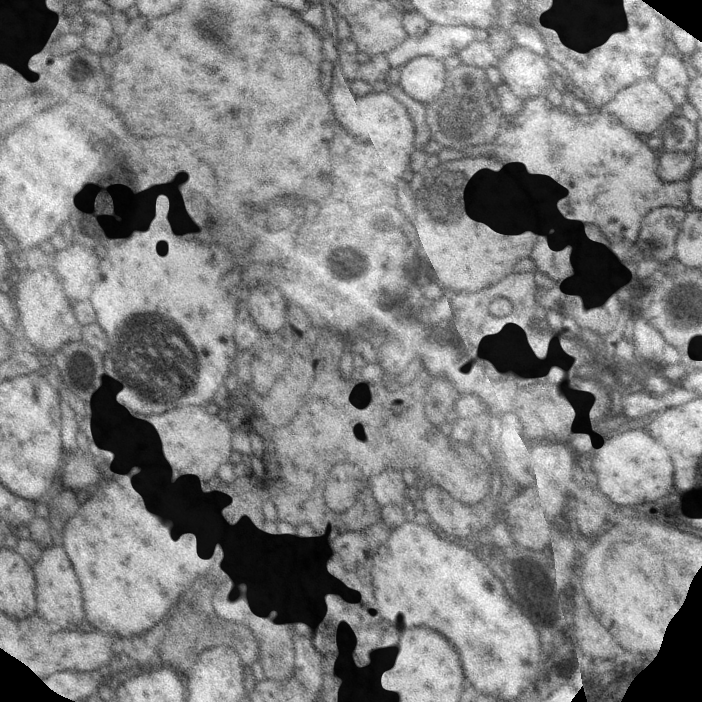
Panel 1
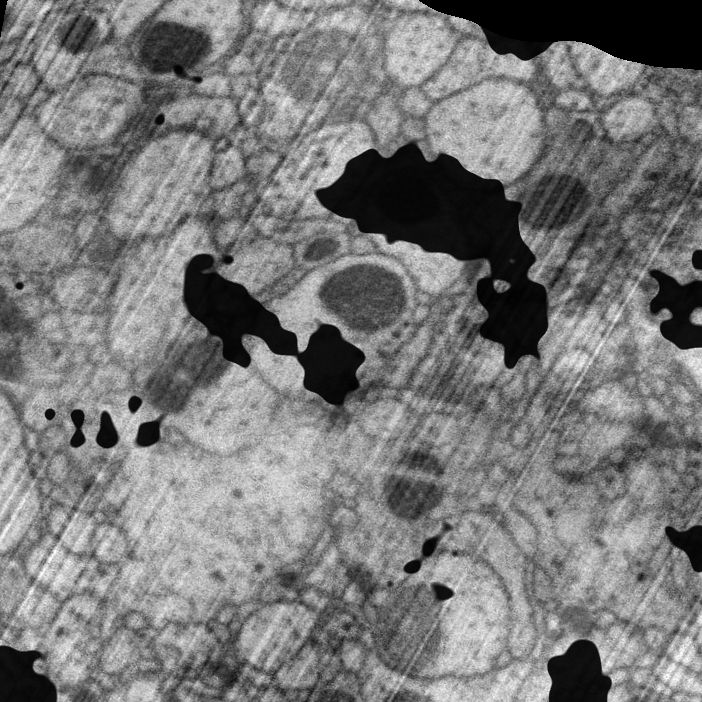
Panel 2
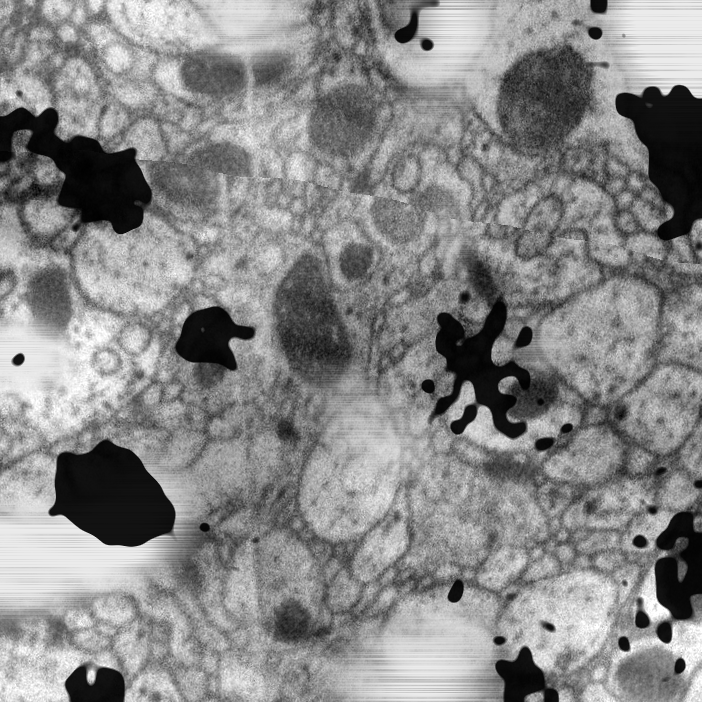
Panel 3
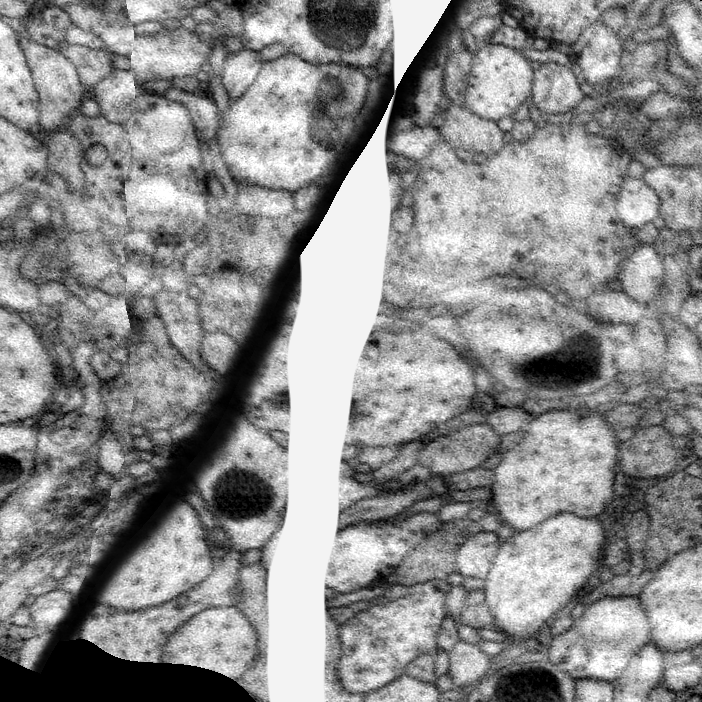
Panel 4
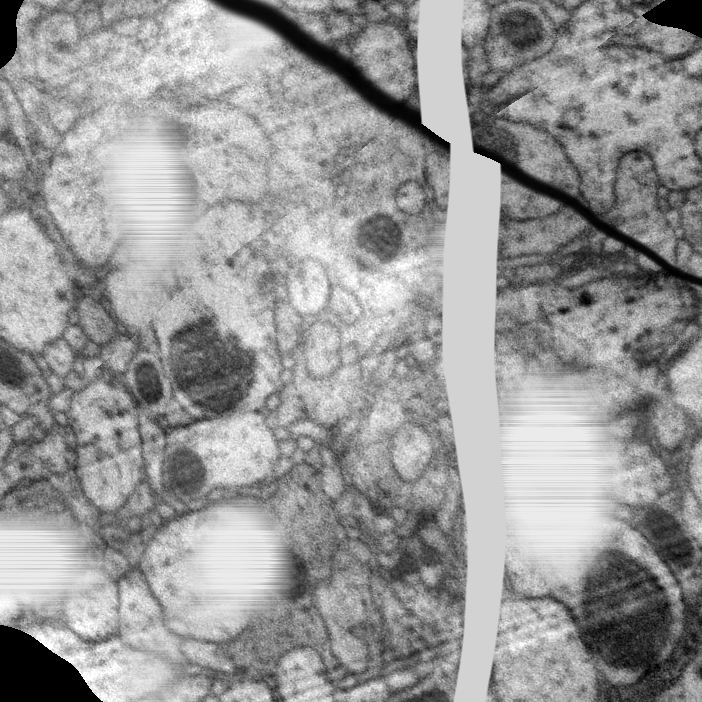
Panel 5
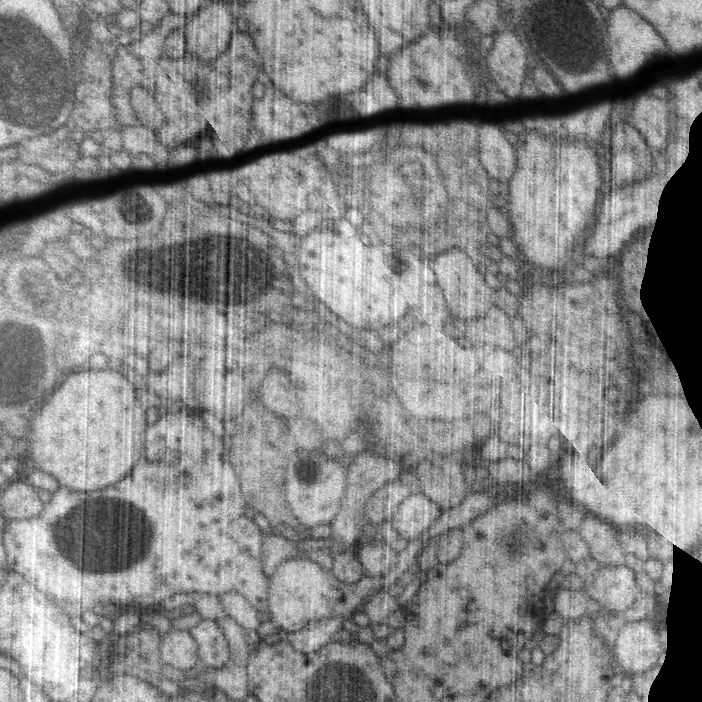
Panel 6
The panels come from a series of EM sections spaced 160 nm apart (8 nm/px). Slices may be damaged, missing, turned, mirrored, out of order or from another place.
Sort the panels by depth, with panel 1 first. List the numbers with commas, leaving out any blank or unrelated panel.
1, 5, 2, 4, 3, 6

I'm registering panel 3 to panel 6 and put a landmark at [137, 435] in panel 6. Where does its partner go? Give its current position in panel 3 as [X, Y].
[142, 301]

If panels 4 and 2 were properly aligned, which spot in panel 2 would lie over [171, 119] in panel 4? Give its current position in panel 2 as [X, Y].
[573, 593]

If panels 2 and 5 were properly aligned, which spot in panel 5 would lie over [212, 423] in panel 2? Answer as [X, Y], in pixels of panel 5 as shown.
[209, 135]

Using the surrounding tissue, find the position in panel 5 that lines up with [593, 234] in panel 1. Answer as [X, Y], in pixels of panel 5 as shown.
[639, 160]

